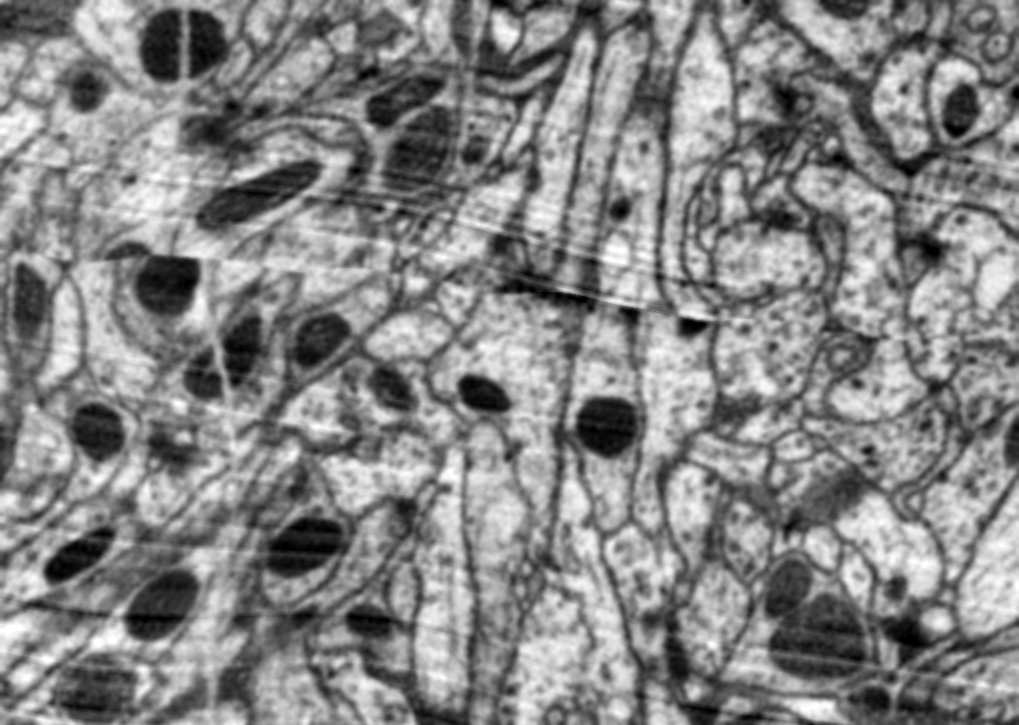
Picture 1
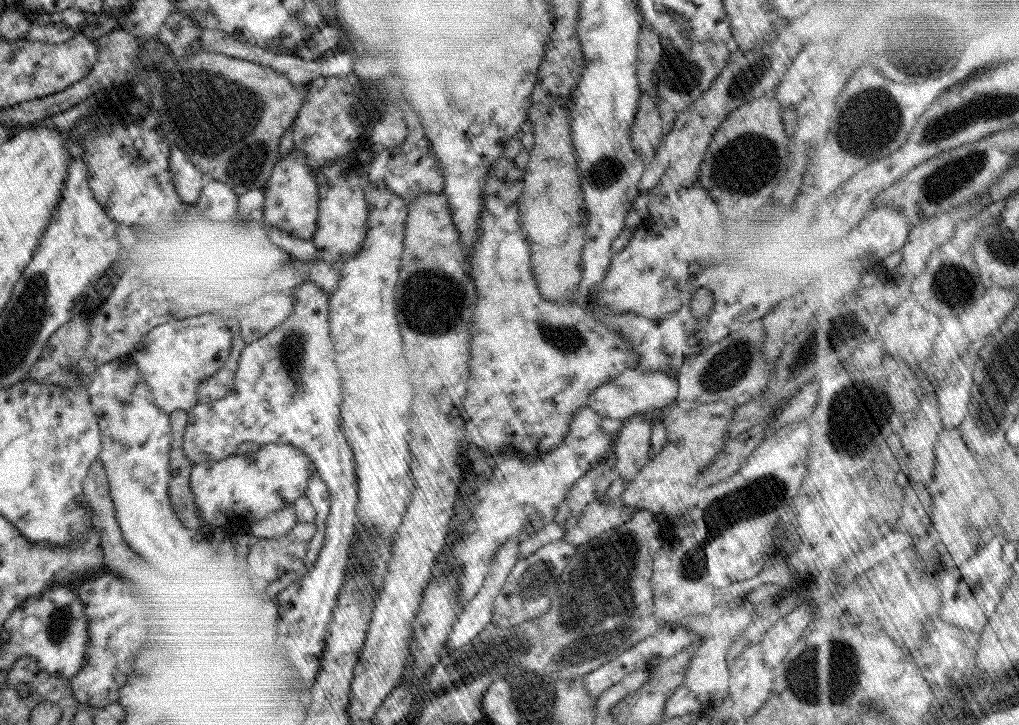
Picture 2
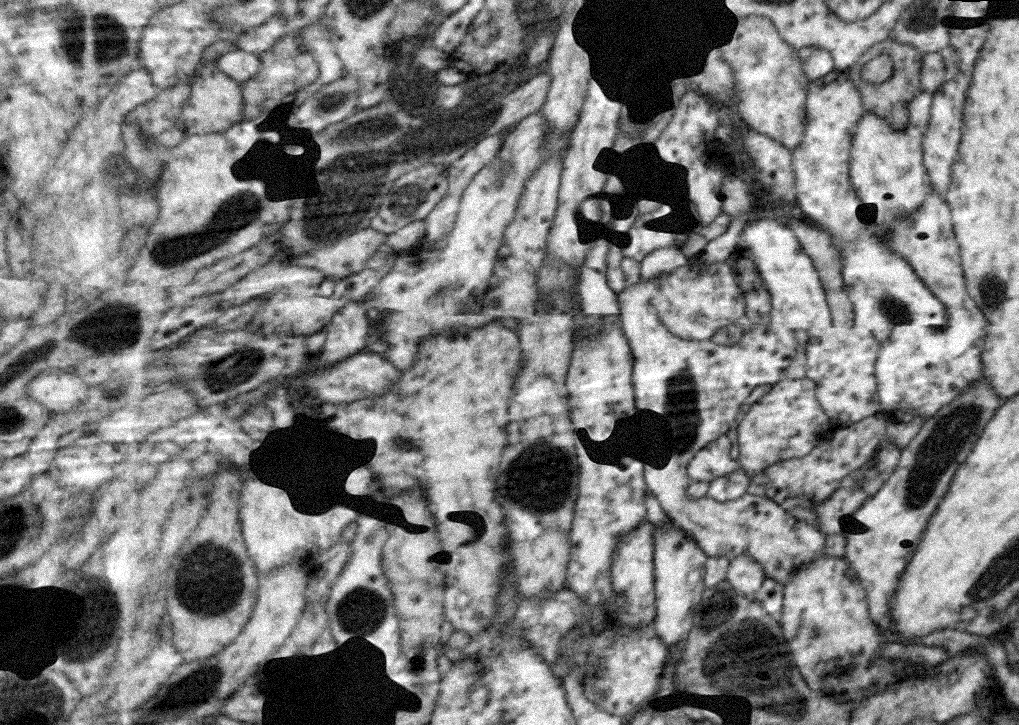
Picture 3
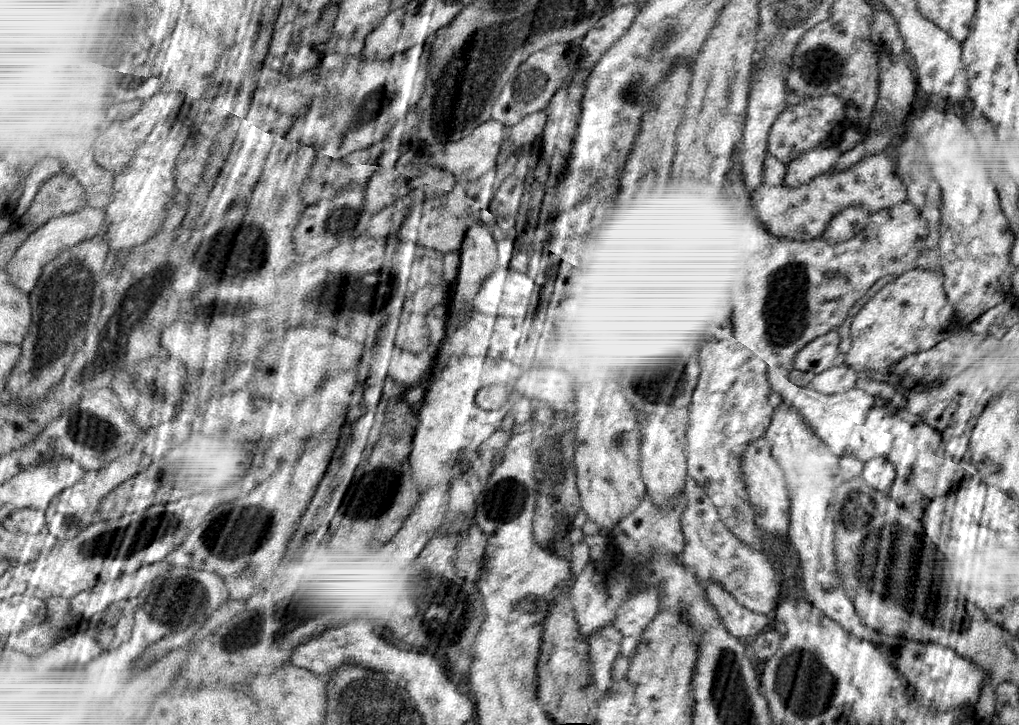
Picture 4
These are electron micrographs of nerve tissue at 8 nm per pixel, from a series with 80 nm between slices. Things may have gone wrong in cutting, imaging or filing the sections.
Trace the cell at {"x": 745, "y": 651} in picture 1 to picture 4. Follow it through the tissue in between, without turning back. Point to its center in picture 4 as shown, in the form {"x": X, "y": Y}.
{"x": 899, "y": 581}

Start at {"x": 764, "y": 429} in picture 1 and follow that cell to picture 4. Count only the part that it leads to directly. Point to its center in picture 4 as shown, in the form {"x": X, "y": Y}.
{"x": 819, "y": 357}

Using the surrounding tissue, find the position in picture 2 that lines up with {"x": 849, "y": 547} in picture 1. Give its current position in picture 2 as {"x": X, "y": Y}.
{"x": 191, "y": 196}

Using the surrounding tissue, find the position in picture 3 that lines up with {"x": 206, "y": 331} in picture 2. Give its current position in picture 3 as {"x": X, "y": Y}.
{"x": 762, "y": 448}

